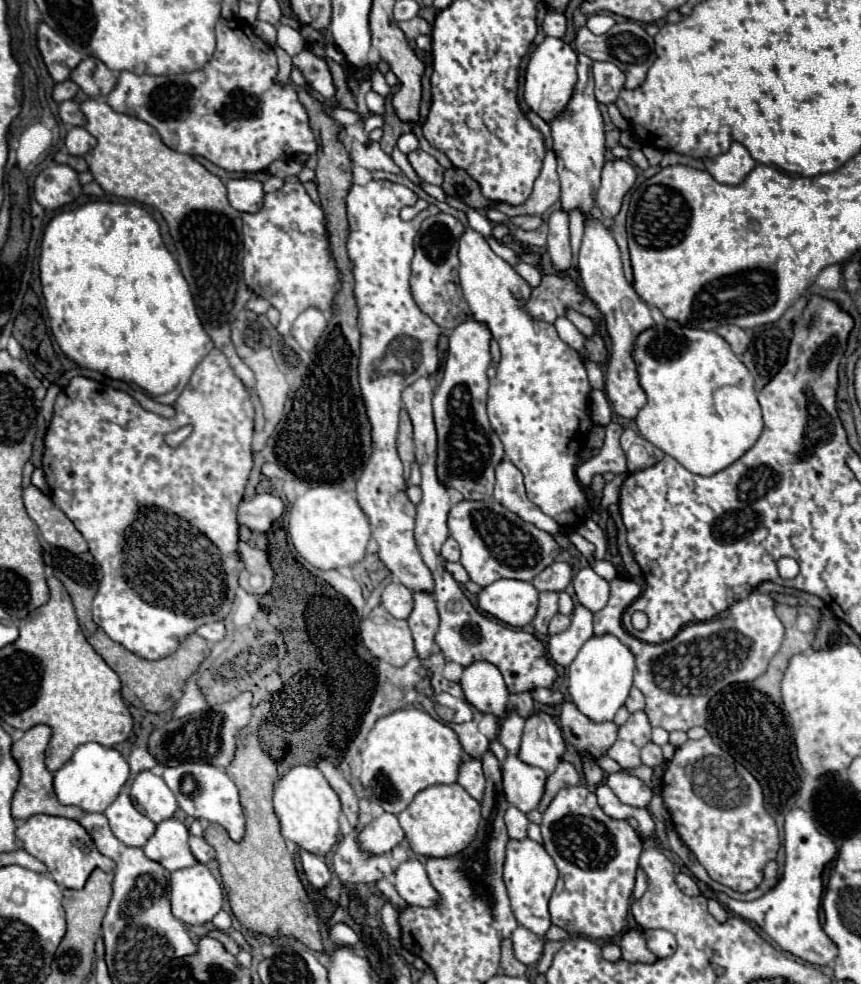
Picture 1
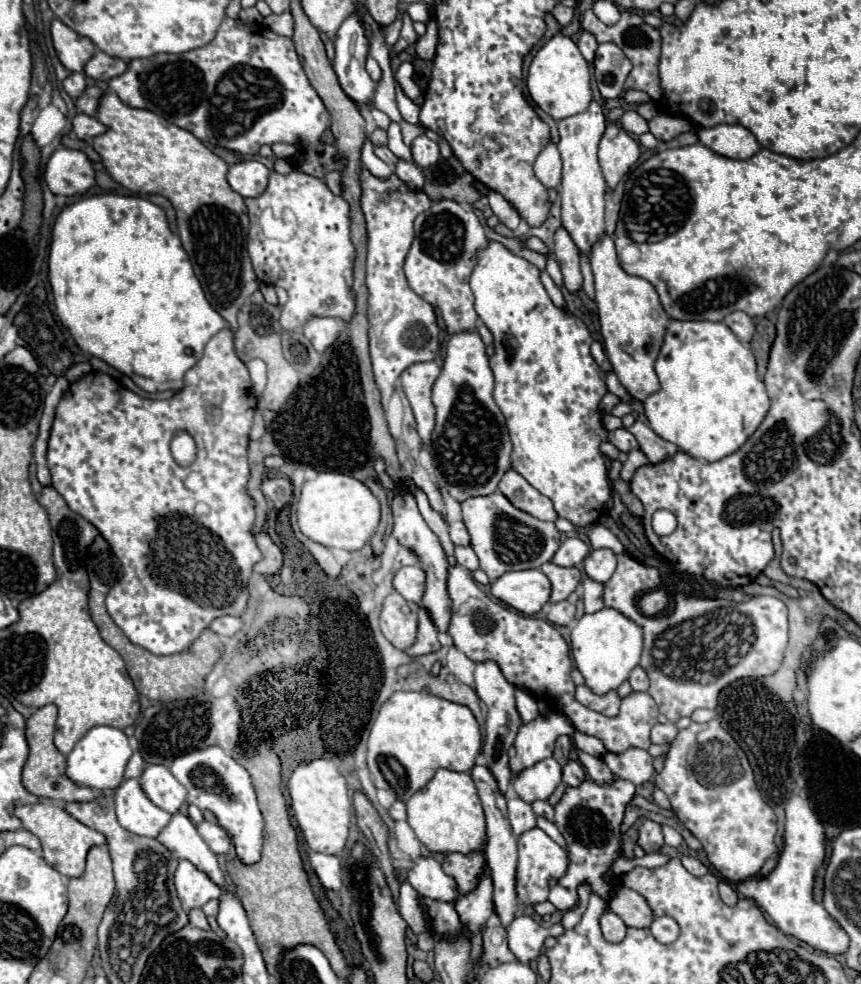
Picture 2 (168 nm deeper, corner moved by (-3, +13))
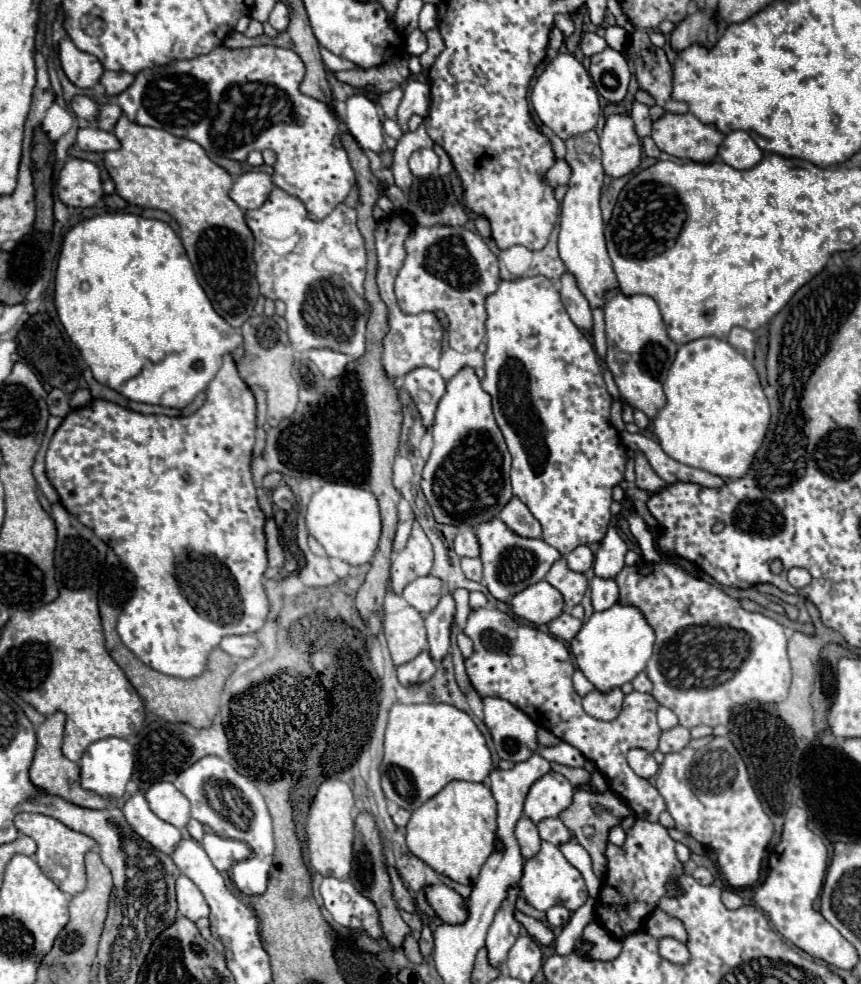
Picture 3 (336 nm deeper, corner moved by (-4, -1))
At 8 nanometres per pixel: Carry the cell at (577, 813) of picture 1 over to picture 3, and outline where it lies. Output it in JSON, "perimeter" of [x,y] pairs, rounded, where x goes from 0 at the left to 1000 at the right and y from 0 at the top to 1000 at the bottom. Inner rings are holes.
{"perimeter":[[[641,921],[641,923],[634,927],[634,931],[636,931],[636,937],[639,937],[641,941],[655,941],[655,939],[662,935],[662,925],[655,923],[655,921]]]}

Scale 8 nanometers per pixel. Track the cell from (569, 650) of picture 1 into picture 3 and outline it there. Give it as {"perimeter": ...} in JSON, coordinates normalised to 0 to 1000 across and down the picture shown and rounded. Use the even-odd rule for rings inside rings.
{"perimeter":[[[690,587],[690,589],[685,591],[685,600],[688,600],[688,618],[690,618],[692,622],[706,620],[708,616],[715,614],[718,600],[715,600],[715,591],[713,591],[713,589]]]}

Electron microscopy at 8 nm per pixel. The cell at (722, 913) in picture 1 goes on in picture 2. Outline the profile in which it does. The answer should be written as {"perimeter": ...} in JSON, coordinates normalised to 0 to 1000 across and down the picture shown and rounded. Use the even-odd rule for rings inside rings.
{"perimeter":[[[835,896],[835,909],[837,909],[837,915],[842,917],[842,919],[847,919],[847,921],[851,921],[851,919],[856,919],[856,915],[858,915],[858,909],[856,909],[856,904],[847,898],[847,896]]]}

